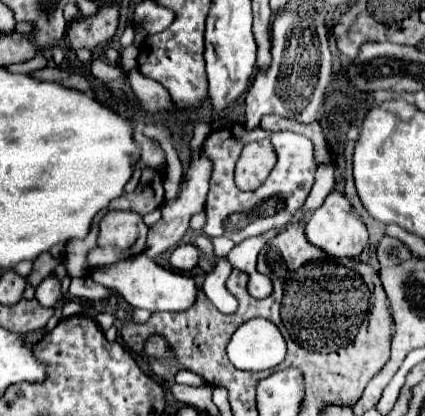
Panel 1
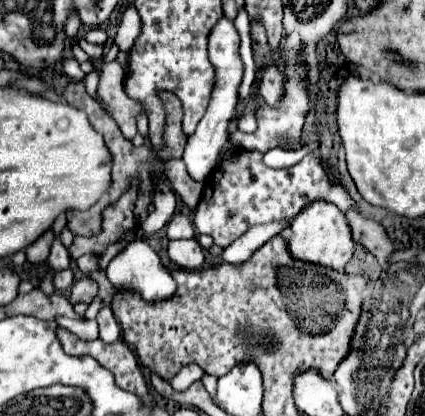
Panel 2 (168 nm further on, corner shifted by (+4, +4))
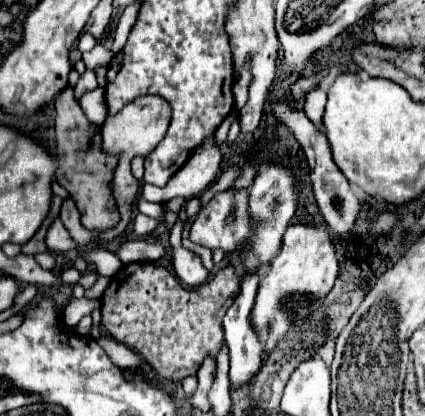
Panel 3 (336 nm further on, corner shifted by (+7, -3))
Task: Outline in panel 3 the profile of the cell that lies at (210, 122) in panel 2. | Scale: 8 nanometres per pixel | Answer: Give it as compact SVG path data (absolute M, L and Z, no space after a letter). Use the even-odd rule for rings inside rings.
M212 137L204 139L204 143L194 151L188 163L168 181L164 189L156 185L144 185L142 197L154 203L162 203L174 197L192 199L194 195L204 193L218 179L220 163L222 163L222 155L214 145L214 139Z

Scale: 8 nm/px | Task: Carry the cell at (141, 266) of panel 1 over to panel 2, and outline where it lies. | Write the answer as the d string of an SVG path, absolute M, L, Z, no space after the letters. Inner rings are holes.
M135 240L125 250L121 250L109 262L109 266L105 268L105 274L107 274L109 282L117 290L135 290L145 302L169 300L177 292L177 282L173 280L173 276L169 274L169 270L161 264L161 260L155 254L155 250L147 242L143 242L143 240Z

